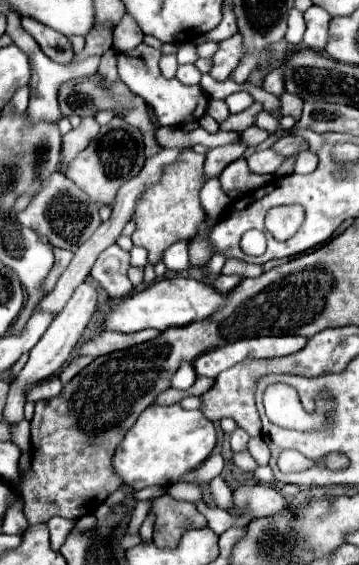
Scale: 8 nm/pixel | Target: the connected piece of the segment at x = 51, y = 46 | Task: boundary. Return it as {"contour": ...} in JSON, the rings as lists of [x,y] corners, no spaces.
{"contour":[[[21,18],[23,20],[23,28],[37,40],[37,44],[41,46],[41,50],[53,60],[53,62],[59,62],[59,64],[67,64],[73,60],[73,46],[69,42],[67,36],[59,34],[57,30],[41,24],[41,22],[35,22],[35,18]]]}

